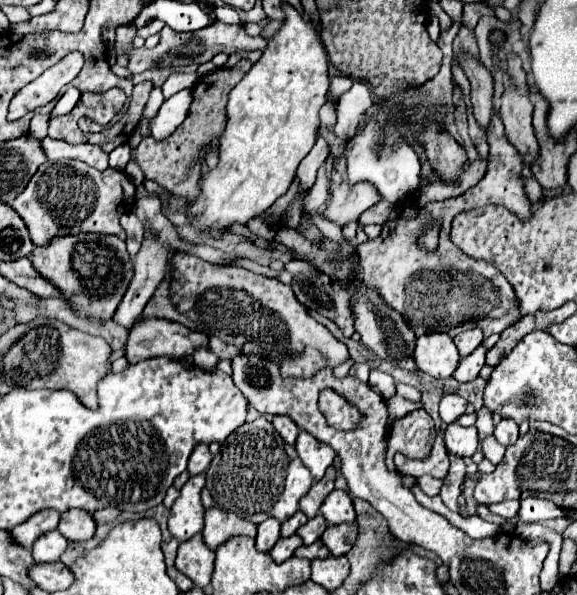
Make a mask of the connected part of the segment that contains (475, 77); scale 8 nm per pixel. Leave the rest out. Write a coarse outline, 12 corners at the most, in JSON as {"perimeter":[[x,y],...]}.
{"perimeter":[[462,54],[472,84],[474,116],[484,130],[492,118],[492,74]]}

